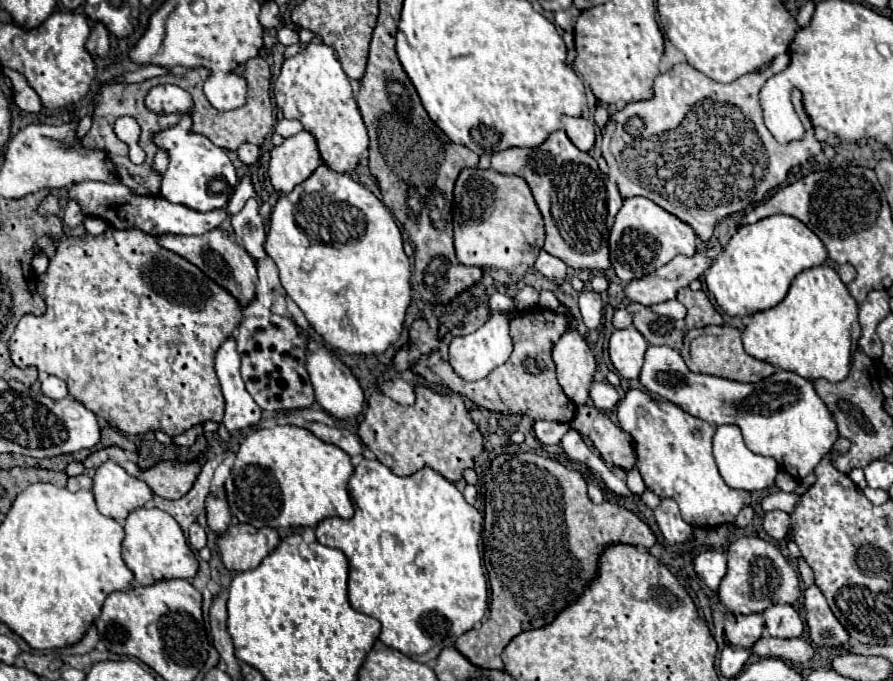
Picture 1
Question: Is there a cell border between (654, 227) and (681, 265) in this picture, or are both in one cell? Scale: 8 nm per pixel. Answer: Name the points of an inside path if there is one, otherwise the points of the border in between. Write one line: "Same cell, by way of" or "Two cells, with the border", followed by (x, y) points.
Two cells, with the border (624, 285), (629, 283), (629, 281), (633, 281), (633, 279), (640, 279), (646, 274), (664, 267), (677, 255), (691, 256), (697, 251)

